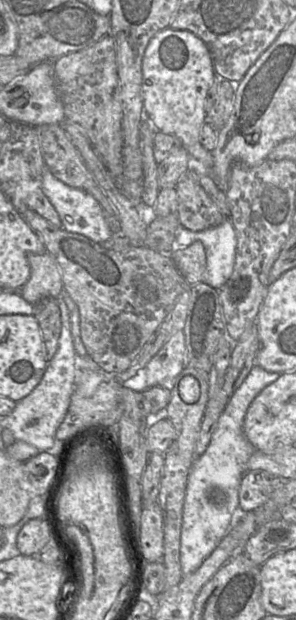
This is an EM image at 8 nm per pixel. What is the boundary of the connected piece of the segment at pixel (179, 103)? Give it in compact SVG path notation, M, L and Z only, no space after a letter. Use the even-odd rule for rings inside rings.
M165 28L152 37L145 49L142 60L142 98L148 120L157 131L179 138L190 157L199 161L210 172L212 172L214 159L212 153L200 143L200 132L207 123L206 96L216 77L219 84L223 77L216 76L207 45L190 31Z

